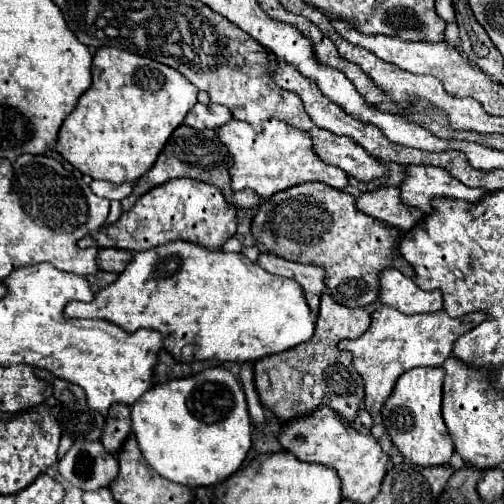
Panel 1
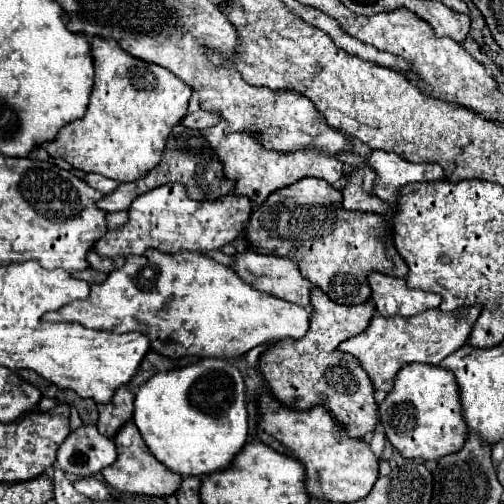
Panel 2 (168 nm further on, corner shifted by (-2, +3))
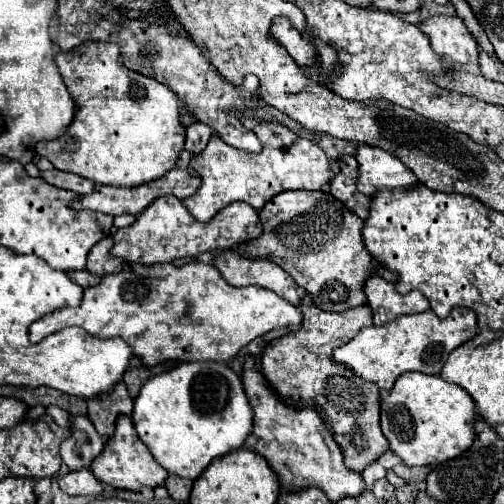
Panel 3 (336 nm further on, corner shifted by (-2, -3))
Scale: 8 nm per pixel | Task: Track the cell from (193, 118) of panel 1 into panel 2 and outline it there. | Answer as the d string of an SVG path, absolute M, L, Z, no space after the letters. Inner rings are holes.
M196 111L196 113L188 113L182 123L186 127L192 127L192 129L206 129L206 127L212 127L220 121L220 113L218 111Z

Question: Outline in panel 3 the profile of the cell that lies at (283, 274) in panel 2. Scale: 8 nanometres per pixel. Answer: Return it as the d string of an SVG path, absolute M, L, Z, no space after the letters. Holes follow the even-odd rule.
M220 251L214 255L212 265L232 287L258 285L274 291L278 297L290 301L296 307L300 305L294 279L268 259L244 259L232 251Z

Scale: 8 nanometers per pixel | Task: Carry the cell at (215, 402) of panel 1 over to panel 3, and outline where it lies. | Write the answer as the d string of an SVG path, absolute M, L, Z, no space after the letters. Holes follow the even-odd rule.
M216 361L180 363L172 371L148 379L140 389L132 411L134 429L138 431L142 443L148 447L152 457L168 473L188 479L196 479L198 475L202 475L202 471L206 471L206 467L214 459L224 457L234 449L240 449L252 431L252 419L254 413L246 399L240 377L228 365Z

